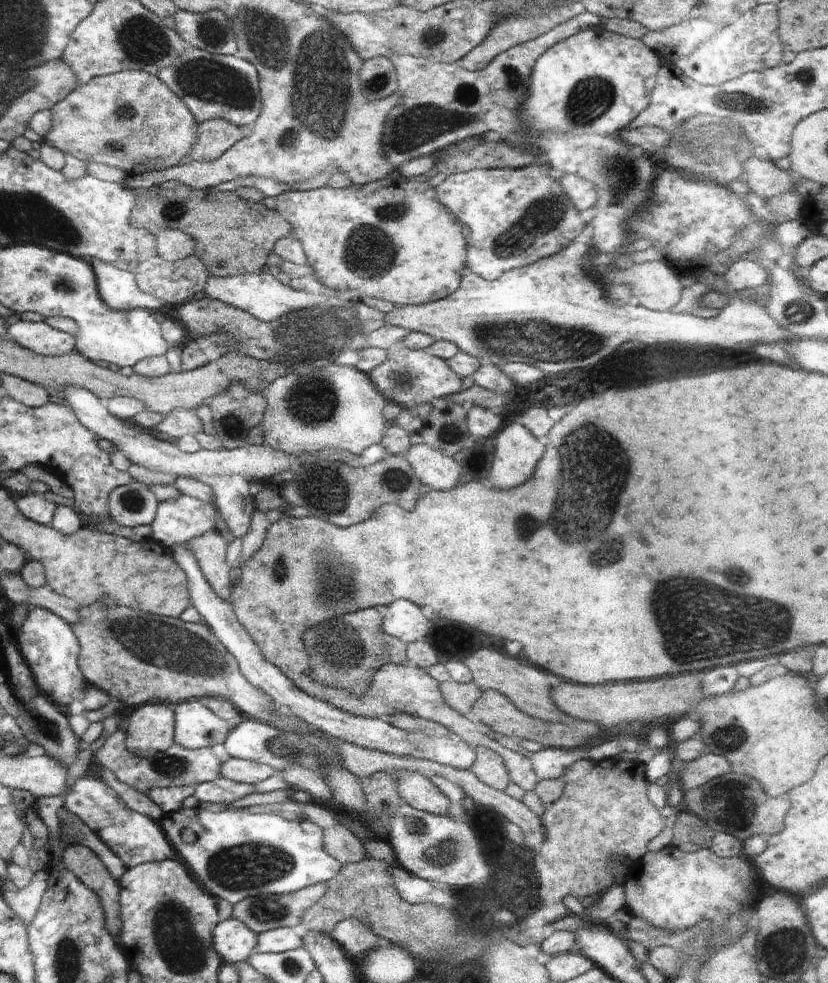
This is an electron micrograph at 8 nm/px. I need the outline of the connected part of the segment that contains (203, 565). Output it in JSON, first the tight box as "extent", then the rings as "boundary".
{"extent":[185,529,232,601],"boundary":[[[212,529],[200,536],[191,538],[185,544],[192,551],[198,561],[202,574],[210,583],[213,591],[221,599],[231,601],[232,582],[226,563],[226,548],[229,541],[224,539],[216,529]]]}

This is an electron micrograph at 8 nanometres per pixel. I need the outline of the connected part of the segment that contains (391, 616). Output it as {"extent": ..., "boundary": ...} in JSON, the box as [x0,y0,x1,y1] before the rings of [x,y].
{"extent":[382,600,430,644],"boundary":[[[398,600],[386,606],[382,628],[390,636],[401,638],[408,644],[424,639],[430,622],[422,616],[422,610],[416,604],[408,600]]]}

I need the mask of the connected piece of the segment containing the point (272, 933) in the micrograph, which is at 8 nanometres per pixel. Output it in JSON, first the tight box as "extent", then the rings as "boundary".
{"extent":[255,927,303,953],"boundary":[[[278,927],[257,935],[255,952],[283,953],[302,947],[303,938],[298,929]]]}

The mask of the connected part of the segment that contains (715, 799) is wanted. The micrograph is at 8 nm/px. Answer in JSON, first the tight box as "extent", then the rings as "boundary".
{"extent":[683,774,790,840],"boundary":[[[726,774],[710,782],[684,792],[683,802],[687,811],[699,816],[715,830],[732,834],[737,839],[746,840],[752,834],[778,834],[784,826],[782,820],[790,808],[788,796],[770,798],[754,778],[740,774]]]}

